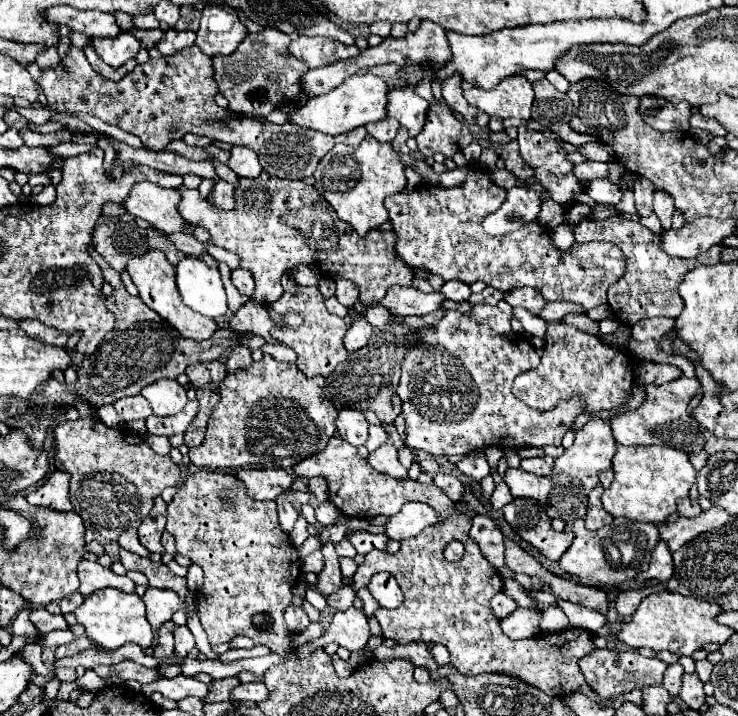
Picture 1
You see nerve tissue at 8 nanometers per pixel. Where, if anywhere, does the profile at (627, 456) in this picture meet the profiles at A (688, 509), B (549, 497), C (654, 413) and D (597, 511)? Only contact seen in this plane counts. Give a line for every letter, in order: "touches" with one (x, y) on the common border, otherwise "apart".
A: touches (677, 501)
B: touches (613, 456)
C: touches (654, 444)
D: touches (603, 506)

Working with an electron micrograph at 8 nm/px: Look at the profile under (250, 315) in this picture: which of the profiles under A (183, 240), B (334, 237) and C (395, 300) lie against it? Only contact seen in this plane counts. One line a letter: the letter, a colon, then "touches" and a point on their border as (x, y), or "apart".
A: apart
B: touches (259, 302)
C: apart

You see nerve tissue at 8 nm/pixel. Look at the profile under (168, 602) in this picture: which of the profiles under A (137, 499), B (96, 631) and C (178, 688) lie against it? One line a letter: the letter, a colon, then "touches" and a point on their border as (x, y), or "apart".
A: apart
B: touches (146, 616)
C: apart

